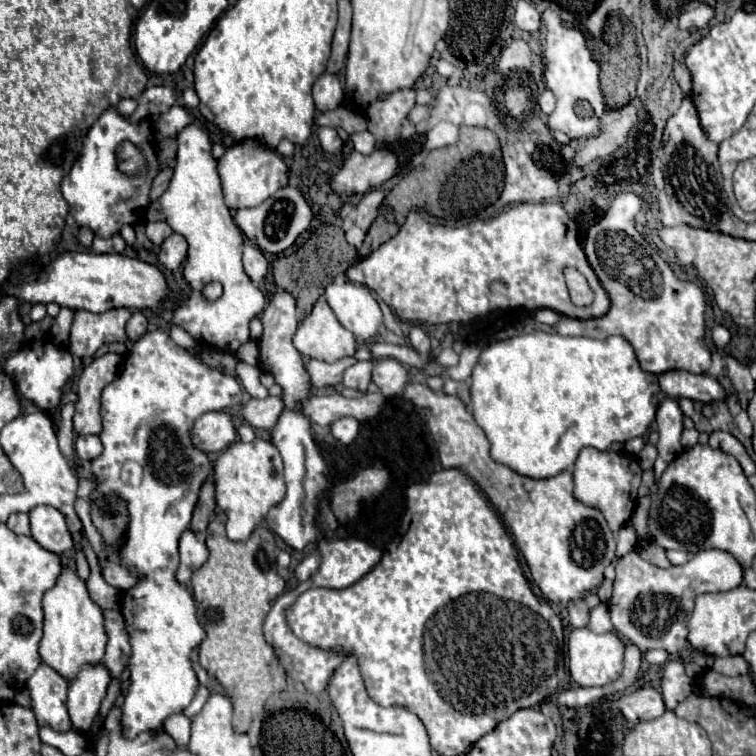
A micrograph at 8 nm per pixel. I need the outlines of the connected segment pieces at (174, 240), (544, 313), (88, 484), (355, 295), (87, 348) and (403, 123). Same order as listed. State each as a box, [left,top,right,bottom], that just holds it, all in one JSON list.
[[159,233,187,271],[535,309,563,325],[77,476,97,498],[325,283,383,343],[69,309,129,359],[367,89,415,143]]

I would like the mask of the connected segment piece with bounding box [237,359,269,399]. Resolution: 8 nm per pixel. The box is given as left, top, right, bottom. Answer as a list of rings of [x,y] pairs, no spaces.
[[[237,359],[237,377],[241,379],[245,391],[247,391],[251,397],[263,399],[263,397],[267,397],[269,393],[267,393],[267,389],[261,385],[259,373],[261,373],[261,371],[259,371],[257,365],[249,365],[249,363]]]

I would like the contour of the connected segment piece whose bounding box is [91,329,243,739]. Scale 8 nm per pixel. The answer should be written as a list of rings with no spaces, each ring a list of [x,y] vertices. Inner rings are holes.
[[[161,329],[148,332],[141,337],[127,353],[121,373],[103,389],[101,397],[101,417],[103,417],[103,431],[101,443],[103,453],[93,461],[93,477],[99,481],[97,493],[117,493],[117,499],[123,501],[125,509],[129,511],[129,531],[125,547],[119,551],[119,559],[143,579],[123,595],[121,613],[125,617],[125,629],[129,633],[129,641],[133,647],[129,669],[129,693],[123,701],[123,737],[133,739],[139,733],[155,733],[163,727],[165,719],[173,713],[181,713],[187,707],[197,691],[197,675],[191,667],[189,653],[195,649],[203,639],[205,631],[197,621],[197,609],[189,591],[177,583],[175,571],[179,565],[177,543],[181,533],[189,525],[191,511],[195,507],[197,493],[211,473],[209,457],[199,451],[191,443],[191,425],[195,419],[207,411],[225,409],[225,405],[241,405],[243,391],[235,377],[225,377],[221,371],[205,365],[199,357],[191,355],[187,349],[181,349]],[[127,461],[135,461],[143,467],[143,479],[139,485],[131,485],[123,479],[123,465]]]

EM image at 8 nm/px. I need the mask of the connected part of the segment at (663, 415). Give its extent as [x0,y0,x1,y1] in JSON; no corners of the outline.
[655,399,683,479]

